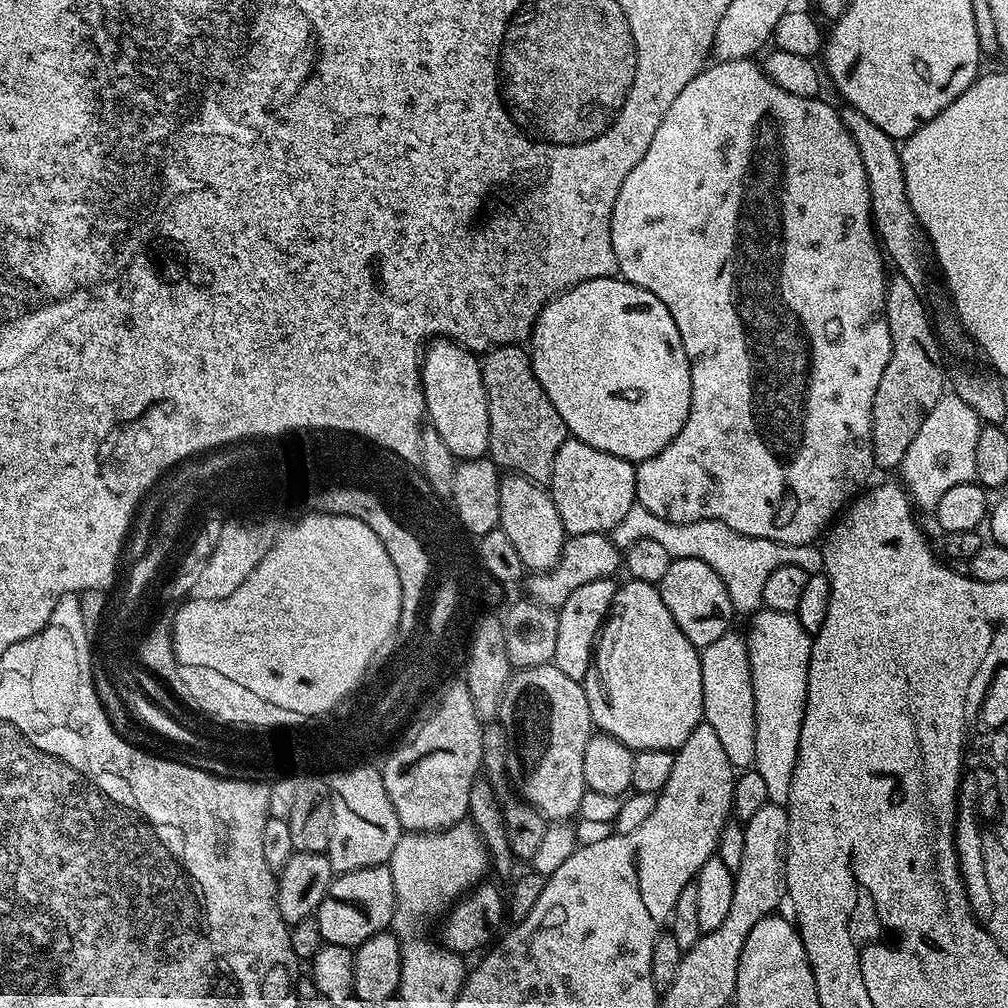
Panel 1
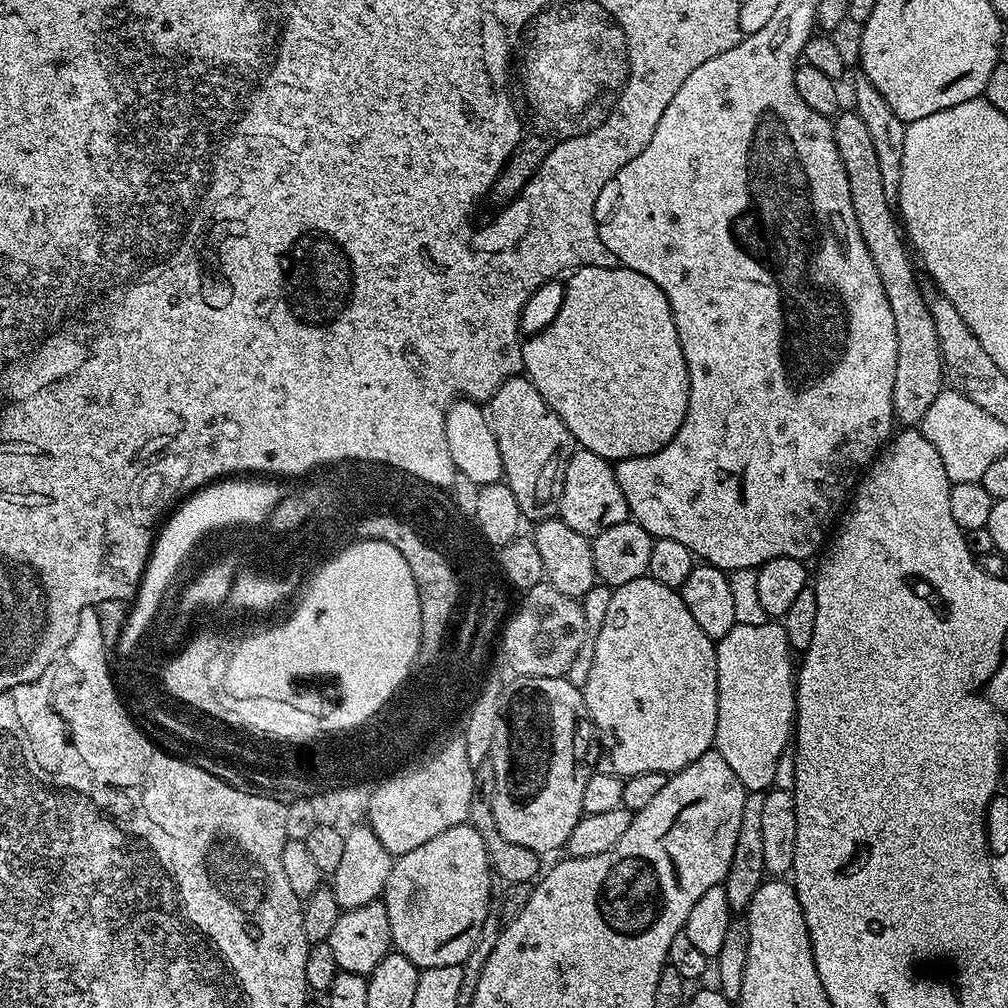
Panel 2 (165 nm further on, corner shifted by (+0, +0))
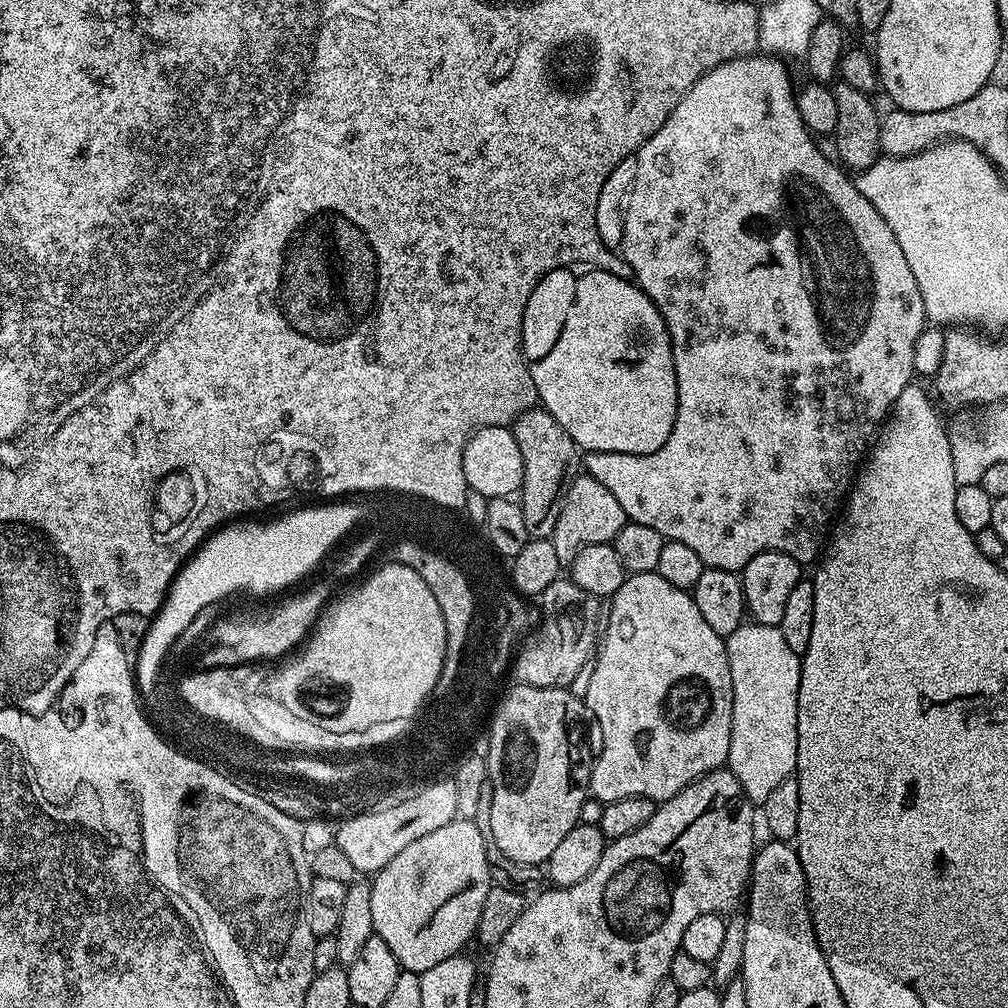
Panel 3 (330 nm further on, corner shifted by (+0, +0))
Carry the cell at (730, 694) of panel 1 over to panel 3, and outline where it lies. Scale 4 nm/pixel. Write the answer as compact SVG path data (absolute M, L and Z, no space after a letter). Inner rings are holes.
M745 622L740 625L738 630L734 630L734 634L726 637L726 643L728 645L728 661L730 662L730 682L734 682L734 718L730 726L730 754L726 767L728 771L734 774L734 778L738 778L742 790L746 790L746 798L750 798L753 805L762 806L766 802L766 798L770 798L770 794L774 794L774 790L778 790L778 786L782 786L782 782L793 779L796 770L796 759L798 758L798 686L800 685L802 660L801 657L794 654L794 650L790 650L786 638L782 638L782 630L774 624Z

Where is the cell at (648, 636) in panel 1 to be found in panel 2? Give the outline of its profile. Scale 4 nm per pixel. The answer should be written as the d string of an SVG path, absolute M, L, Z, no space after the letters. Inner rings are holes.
M650 575L643 576L642 578L634 578L622 586L612 589L612 597L606 606L606 618L599 621L598 628L600 628L600 633L597 634L596 640L594 639L594 643L592 644L594 662L590 666L590 678L588 678L584 683L582 691L584 694L584 705L588 708L589 717L591 717L591 719L595 721L599 727L601 724L602 727L608 728L609 734L616 739L616 745L612 748L612 765L610 765L611 771L621 778L627 778L633 776L634 774L650 774L651 772L667 772L671 774L673 772L681 772L686 766L690 766L690 762L694 762L698 758L702 758L702 754L713 751L716 743L716 723L718 722L718 662L716 661L716 646L711 638L709 638L702 630L702 626L698 626L698 622L694 622L694 618L690 614L690 610L686 610L686 602L682 602L679 591L675 588L671 588L670 586L662 586L662 582L658 582Z

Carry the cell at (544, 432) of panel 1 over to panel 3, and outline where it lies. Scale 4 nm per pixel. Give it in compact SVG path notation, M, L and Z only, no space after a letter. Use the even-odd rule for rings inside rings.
M537 406L521 412L510 425L518 450L522 450L522 486L518 493L522 518L526 518L526 534L534 540L549 539L558 522L560 501L578 468L578 449L574 438L558 426L544 407Z

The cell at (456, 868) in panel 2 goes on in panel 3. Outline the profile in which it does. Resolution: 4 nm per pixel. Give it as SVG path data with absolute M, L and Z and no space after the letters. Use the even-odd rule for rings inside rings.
M457 818L446 822L439 830L410 842L395 858L390 858L380 872L371 877L370 914L374 918L372 931L394 950L394 958L406 972L425 972L446 958L461 955L468 940L476 935L478 918L486 902L486 894L493 888L492 868L486 858L489 841L482 838L475 819Z

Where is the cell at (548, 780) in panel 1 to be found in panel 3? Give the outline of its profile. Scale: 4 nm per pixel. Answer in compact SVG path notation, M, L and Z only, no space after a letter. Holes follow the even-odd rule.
M513 683L511 687L512 689L504 697L502 695L499 697L498 703L490 716L492 733L486 736L488 783L492 786L492 801L490 802L493 809L492 821L490 821L491 843L496 844L498 850L502 850L502 854L506 854L506 858L510 858L515 864L544 866L547 865L550 854L554 854L555 848L562 842L562 838L566 838L566 834L570 834L570 830L579 821L582 802L589 799L588 783L592 773L593 757L590 752L588 756L588 748L584 745L584 724L580 721L581 701L568 688L539 688L538 686L526 686L517 683Z

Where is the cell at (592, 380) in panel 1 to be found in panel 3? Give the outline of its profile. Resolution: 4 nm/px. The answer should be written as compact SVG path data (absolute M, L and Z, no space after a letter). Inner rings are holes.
M588 270L583 274L577 275L577 290L575 291L574 304L567 315L566 324L562 328L562 334L558 337L558 342L551 347L550 354L546 355L540 361L534 361L530 364L532 377L534 378L534 386L536 387L537 401L550 413L558 422L558 426L562 426L562 430L566 430L566 434L570 434L570 438L574 438L577 449L589 452L617 452L618 454L650 454L654 450L658 450L670 438L670 434L674 430L674 418L678 410L678 382L674 374L674 354L672 353L672 343L670 342L670 334L666 322L662 318L662 314L654 306L652 299L642 291L632 280L623 280L609 272L599 270Z

